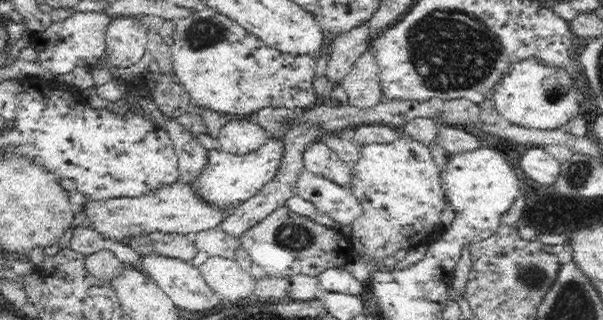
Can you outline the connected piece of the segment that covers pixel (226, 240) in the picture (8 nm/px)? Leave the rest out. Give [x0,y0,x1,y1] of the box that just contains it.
[193,228,240,260]

